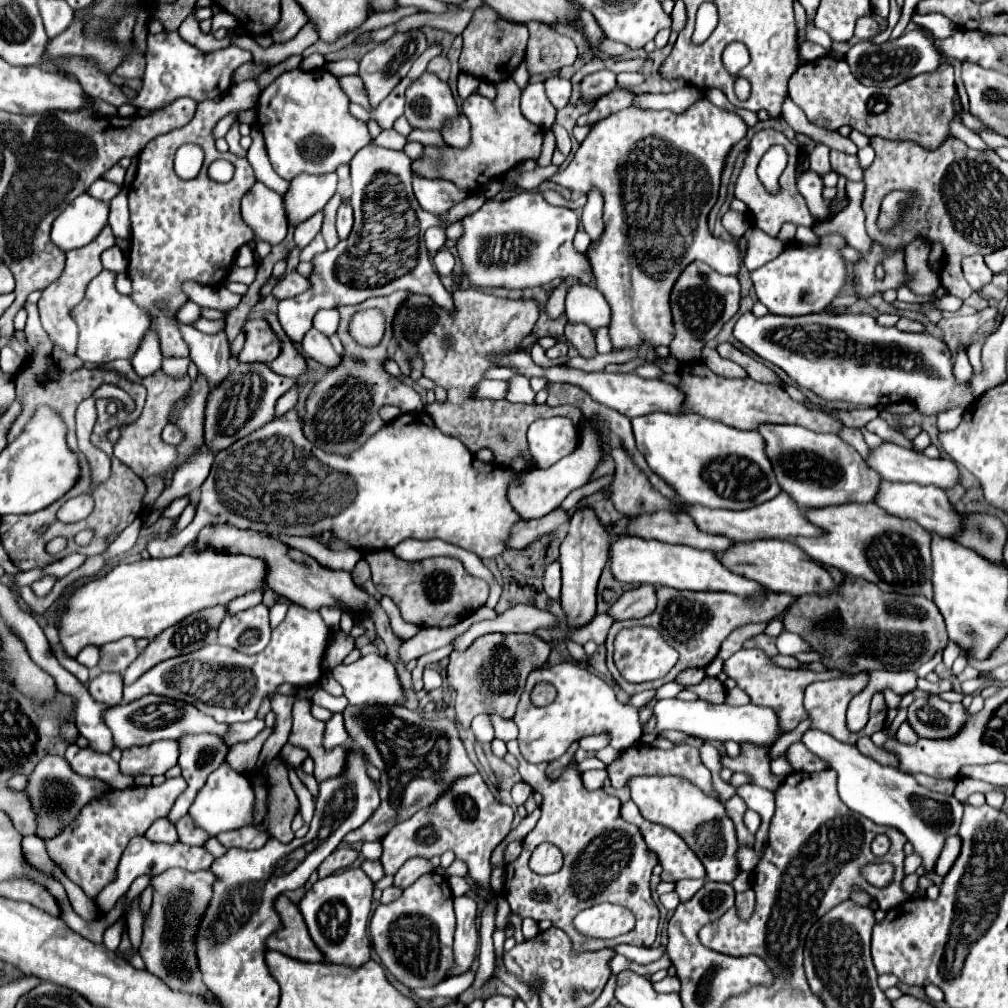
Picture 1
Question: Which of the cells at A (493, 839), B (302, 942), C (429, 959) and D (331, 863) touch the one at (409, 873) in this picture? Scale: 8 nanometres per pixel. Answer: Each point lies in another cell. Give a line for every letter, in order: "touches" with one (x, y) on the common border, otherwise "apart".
A: touches (410, 858)
B: apart
C: touches (417, 879)
D: apart

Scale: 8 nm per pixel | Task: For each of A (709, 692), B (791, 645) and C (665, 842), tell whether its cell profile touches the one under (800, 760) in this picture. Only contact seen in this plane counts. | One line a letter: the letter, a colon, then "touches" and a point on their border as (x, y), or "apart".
A: apart
B: apart
C: apart

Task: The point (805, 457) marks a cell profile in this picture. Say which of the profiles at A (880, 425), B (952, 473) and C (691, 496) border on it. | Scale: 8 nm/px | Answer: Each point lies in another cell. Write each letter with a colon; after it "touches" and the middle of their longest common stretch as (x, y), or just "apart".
A: apart
B: touches (872, 469)
C: touches (770, 461)

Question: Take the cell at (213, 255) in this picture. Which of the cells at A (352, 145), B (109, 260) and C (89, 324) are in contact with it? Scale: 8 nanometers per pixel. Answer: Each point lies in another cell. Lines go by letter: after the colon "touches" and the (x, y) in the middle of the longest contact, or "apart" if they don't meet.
A: touches (257, 99)
B: touches (127, 264)
C: touches (145, 310)

